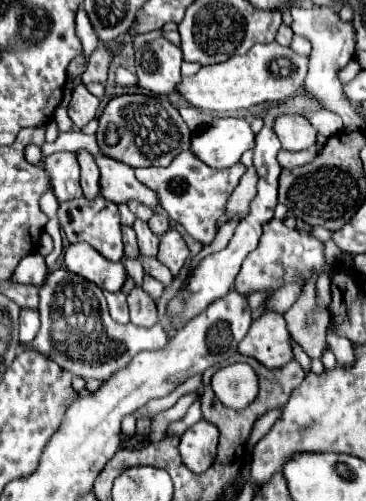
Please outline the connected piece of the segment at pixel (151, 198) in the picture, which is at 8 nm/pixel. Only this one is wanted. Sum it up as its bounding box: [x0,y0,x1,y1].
[94,154,158,210]

